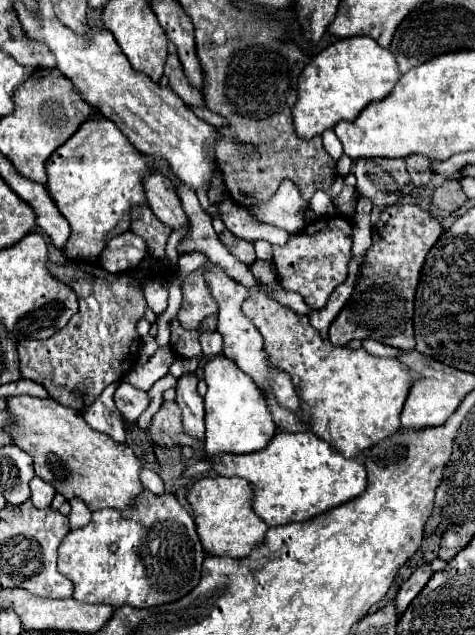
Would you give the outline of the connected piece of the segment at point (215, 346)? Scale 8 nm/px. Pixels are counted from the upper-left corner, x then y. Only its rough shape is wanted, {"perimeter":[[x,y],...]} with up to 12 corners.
{"perimeter":[[202,333],[200,343],[206,357],[222,353],[218,333]]}

